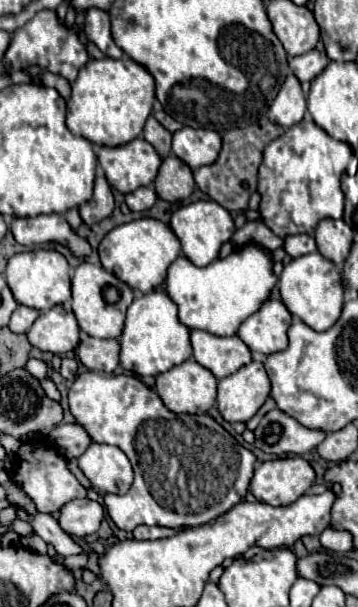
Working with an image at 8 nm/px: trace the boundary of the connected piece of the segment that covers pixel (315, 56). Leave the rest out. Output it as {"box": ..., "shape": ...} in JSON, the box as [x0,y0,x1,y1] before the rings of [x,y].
{"box":[289,50,327,82],"shape":[[[311,50],[307,54],[301,56],[293,56],[289,60],[289,66],[293,70],[293,74],[301,80],[301,82],[311,82],[315,76],[319,76],[325,66],[327,66],[327,58],[319,52],[319,50]]]}

